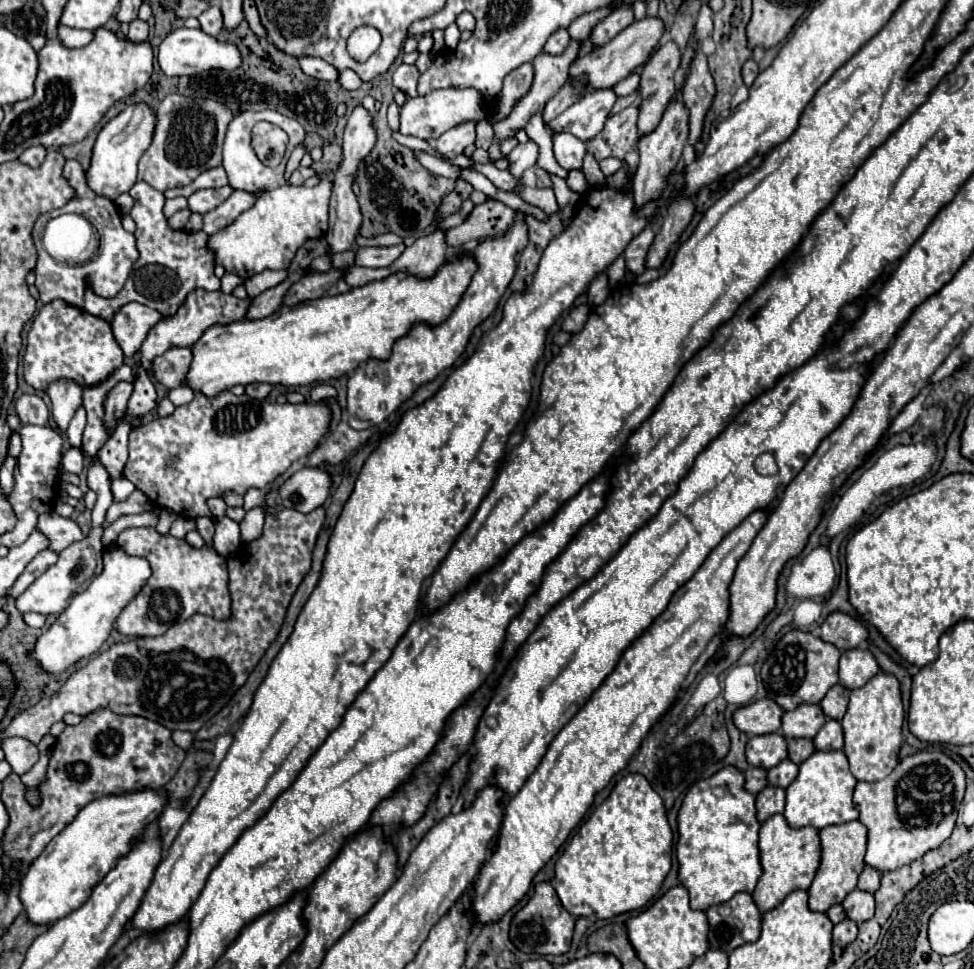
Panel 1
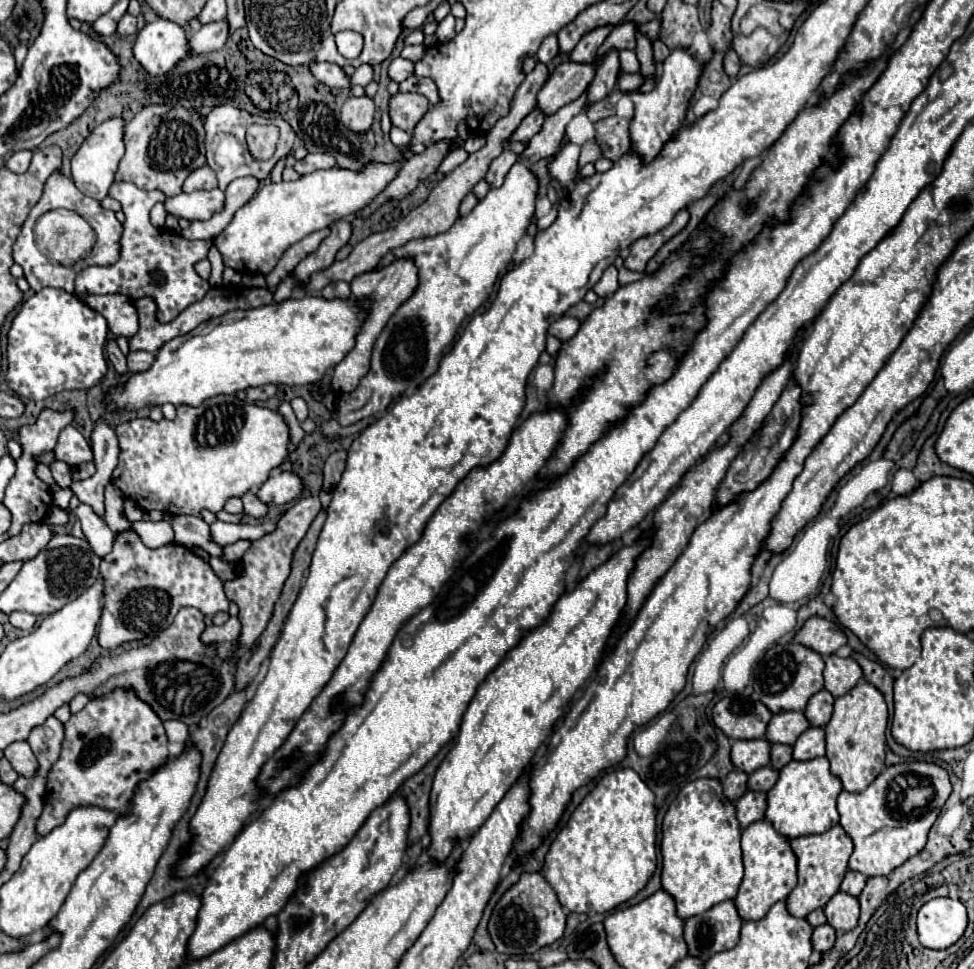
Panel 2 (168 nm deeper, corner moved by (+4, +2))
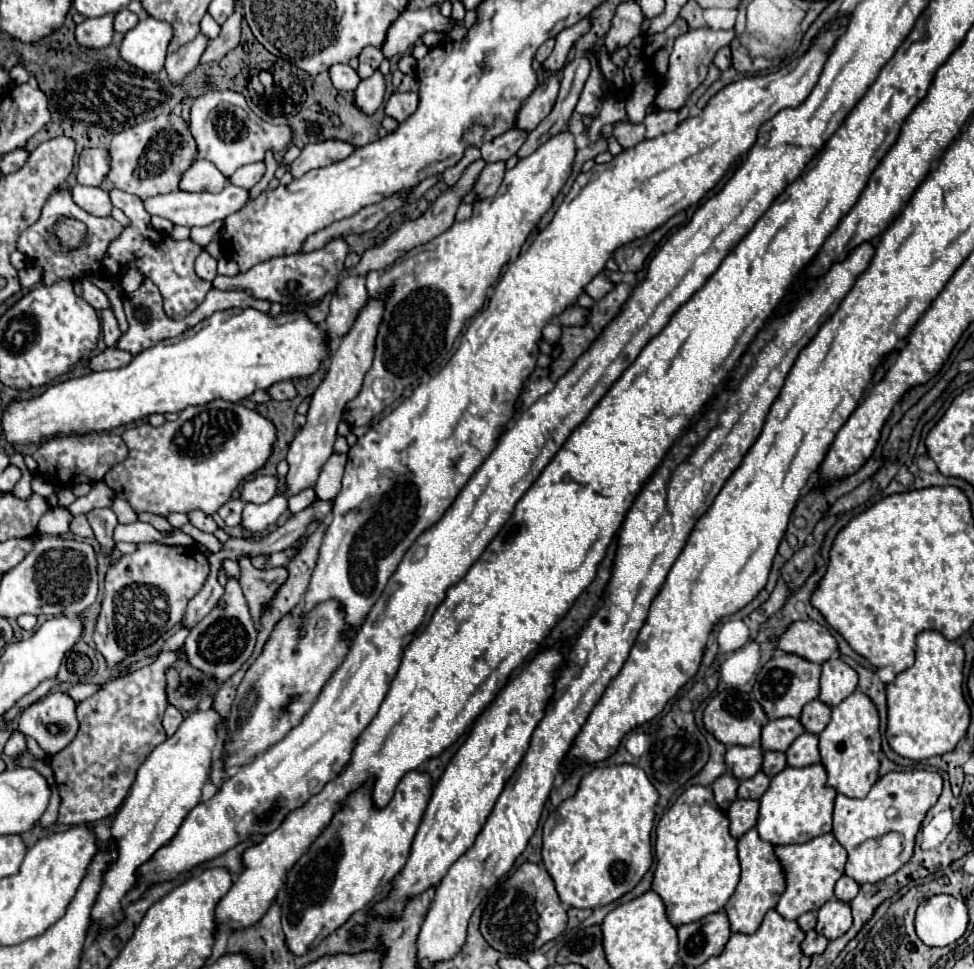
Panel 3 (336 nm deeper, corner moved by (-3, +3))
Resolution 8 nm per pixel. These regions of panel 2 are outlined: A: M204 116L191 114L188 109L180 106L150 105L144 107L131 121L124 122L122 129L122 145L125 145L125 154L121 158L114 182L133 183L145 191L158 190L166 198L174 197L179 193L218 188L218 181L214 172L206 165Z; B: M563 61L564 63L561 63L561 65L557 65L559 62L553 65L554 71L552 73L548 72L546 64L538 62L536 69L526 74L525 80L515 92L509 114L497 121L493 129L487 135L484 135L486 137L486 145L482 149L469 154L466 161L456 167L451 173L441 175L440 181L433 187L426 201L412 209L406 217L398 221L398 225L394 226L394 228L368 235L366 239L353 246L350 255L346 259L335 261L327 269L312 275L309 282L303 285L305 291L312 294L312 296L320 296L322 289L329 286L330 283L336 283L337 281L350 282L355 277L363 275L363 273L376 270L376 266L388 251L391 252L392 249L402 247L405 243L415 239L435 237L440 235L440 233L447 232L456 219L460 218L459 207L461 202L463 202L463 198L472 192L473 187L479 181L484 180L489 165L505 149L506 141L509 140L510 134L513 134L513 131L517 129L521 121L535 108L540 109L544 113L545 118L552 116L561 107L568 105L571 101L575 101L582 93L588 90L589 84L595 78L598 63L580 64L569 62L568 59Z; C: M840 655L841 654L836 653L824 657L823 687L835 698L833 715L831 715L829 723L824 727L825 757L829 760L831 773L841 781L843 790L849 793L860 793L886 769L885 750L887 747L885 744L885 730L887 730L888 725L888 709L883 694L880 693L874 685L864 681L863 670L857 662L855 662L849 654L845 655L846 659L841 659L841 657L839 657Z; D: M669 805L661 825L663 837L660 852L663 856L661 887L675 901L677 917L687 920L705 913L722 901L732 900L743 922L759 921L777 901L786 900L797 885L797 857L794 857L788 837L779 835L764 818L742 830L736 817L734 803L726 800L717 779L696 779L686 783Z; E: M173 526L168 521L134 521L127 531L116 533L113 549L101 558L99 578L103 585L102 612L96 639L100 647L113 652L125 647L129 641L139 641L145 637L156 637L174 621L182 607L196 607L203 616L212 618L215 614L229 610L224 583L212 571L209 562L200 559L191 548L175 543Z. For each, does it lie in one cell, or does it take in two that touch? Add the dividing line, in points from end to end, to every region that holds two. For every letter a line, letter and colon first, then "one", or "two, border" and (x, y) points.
A: two, border (205, 164), (195, 168), (184, 179), (181, 185), (182, 191)
B: two, border (550, 73), (536, 93), (536, 107)
C: two, border (862, 678), (847, 692), (835, 698)
D: two, border (742, 830), (739, 843), (743, 873), (732, 900)
E: two, border (129, 530), (132, 530), (147, 546), (153, 548), (174, 542)

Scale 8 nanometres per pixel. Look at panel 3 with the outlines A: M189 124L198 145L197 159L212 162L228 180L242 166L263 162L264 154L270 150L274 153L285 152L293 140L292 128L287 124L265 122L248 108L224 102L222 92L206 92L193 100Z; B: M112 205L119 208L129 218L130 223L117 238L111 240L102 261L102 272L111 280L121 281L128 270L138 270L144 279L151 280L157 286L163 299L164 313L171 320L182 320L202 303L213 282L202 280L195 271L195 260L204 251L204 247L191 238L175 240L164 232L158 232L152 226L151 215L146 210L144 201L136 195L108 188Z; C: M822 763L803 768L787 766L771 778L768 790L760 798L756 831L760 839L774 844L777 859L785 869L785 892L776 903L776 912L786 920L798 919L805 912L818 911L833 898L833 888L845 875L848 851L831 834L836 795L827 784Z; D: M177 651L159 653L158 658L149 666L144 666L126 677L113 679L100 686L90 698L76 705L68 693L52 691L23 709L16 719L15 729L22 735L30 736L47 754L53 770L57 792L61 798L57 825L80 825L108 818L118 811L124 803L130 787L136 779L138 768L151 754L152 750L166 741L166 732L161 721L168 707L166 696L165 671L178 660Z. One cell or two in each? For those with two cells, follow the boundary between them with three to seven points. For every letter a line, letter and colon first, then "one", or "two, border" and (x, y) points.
A: one
B: one
C: two, border (830, 833), (822, 833), (801, 843), (787, 843), (775, 847)
D: two, border (77, 705), (75, 715), (78, 728), (75, 736), (61, 750), (48, 758)

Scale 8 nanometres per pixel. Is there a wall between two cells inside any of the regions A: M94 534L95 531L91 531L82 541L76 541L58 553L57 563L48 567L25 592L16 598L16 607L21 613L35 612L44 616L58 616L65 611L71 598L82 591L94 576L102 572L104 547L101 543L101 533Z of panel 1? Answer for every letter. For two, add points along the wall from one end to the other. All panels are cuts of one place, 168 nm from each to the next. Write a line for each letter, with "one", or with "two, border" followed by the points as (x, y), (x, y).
A: one

